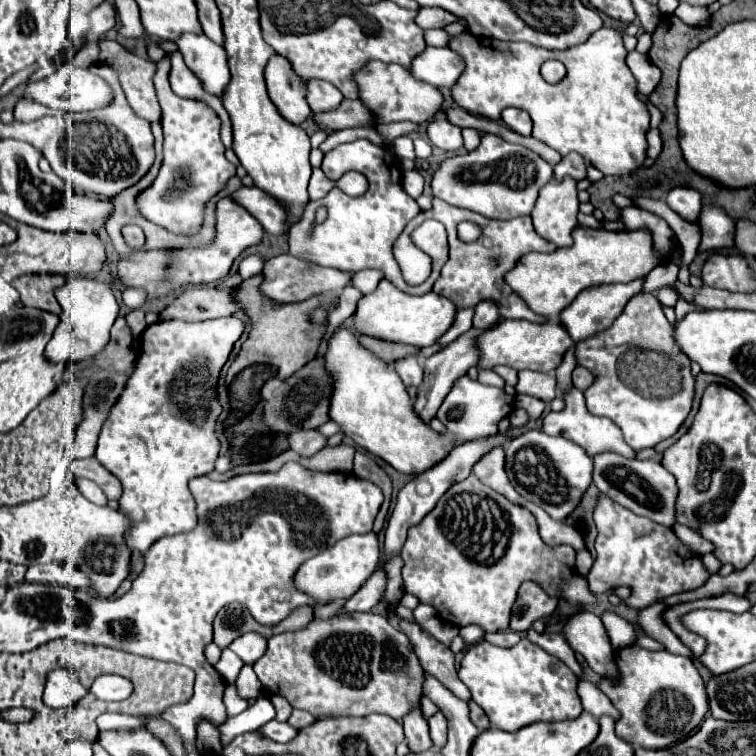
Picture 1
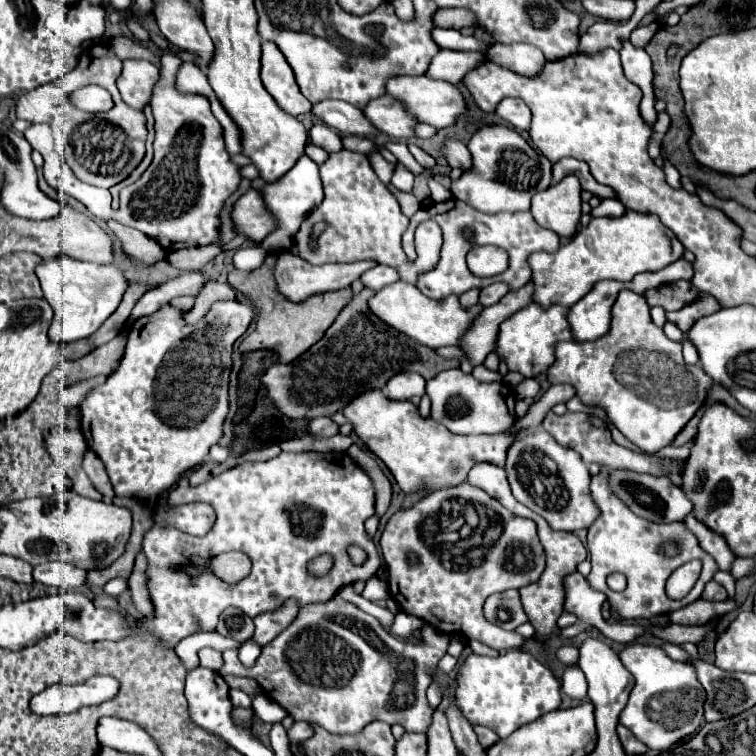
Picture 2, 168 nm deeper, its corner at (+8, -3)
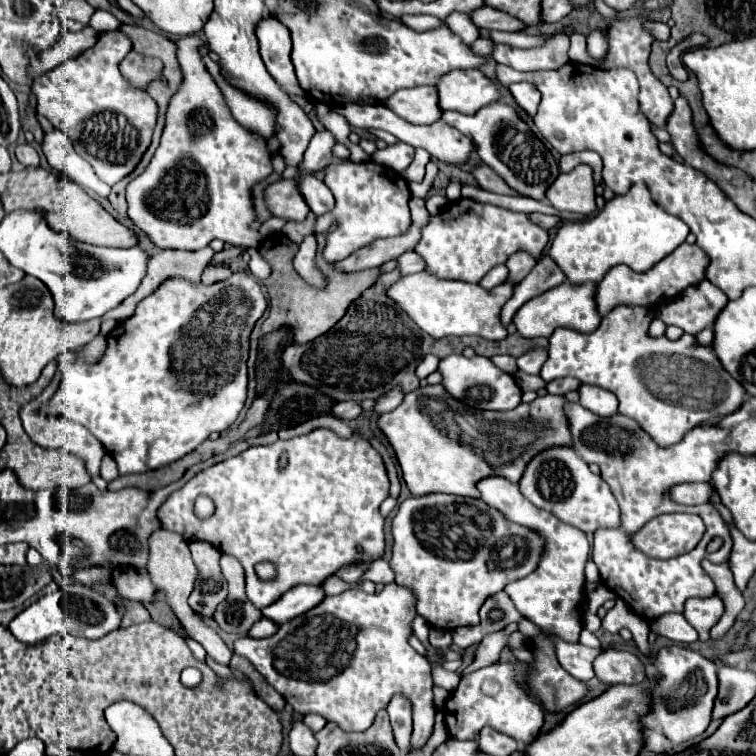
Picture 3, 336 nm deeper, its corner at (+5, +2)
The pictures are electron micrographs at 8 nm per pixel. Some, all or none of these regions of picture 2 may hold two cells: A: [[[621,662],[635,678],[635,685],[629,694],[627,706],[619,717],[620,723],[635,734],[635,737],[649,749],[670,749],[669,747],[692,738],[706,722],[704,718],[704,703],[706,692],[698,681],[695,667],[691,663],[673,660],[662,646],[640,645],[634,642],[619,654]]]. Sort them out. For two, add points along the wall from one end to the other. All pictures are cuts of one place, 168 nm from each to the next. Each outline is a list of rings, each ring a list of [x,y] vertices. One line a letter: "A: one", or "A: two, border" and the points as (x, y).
A: one

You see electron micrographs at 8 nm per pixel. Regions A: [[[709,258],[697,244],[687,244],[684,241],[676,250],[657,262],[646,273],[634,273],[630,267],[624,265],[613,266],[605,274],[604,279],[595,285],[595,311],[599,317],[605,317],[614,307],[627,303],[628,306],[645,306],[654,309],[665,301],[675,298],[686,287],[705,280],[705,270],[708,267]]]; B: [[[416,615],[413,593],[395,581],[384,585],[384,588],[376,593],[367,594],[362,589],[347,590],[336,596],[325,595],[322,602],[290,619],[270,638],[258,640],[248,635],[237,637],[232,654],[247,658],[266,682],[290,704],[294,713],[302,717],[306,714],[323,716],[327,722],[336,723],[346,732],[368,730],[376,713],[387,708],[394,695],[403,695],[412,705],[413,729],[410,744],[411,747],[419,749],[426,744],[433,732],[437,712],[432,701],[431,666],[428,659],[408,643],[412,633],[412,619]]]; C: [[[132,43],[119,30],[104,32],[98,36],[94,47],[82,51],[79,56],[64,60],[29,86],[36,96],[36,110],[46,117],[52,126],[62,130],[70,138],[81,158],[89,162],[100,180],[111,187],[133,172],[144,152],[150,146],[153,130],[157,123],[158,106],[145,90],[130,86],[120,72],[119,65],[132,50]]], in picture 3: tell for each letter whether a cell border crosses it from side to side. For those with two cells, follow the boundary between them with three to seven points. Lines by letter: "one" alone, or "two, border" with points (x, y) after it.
A: one
B: one
C: one

